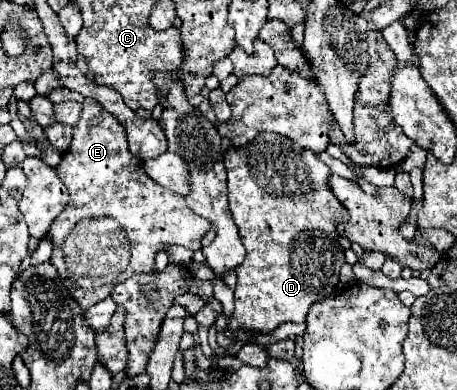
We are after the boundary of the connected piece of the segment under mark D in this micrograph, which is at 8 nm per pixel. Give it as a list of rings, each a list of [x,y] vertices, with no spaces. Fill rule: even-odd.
[[[275,133],[257,135],[243,147],[229,147],[223,161],[227,167],[229,207],[247,251],[243,265],[235,267],[235,309],[227,325],[229,337],[233,337],[239,329],[271,333],[285,321],[303,323],[309,307],[333,291],[339,281],[339,269],[345,261],[345,249],[337,241],[335,223],[343,223],[343,219],[347,219],[347,209],[335,199],[335,195],[331,195],[331,191],[327,191],[327,175],[331,175],[331,171],[315,157],[313,151],[307,151],[297,143],[291,143],[291,139],[283,139],[283,135]],[[273,185],[293,189],[285,189],[287,195],[275,195]]]

